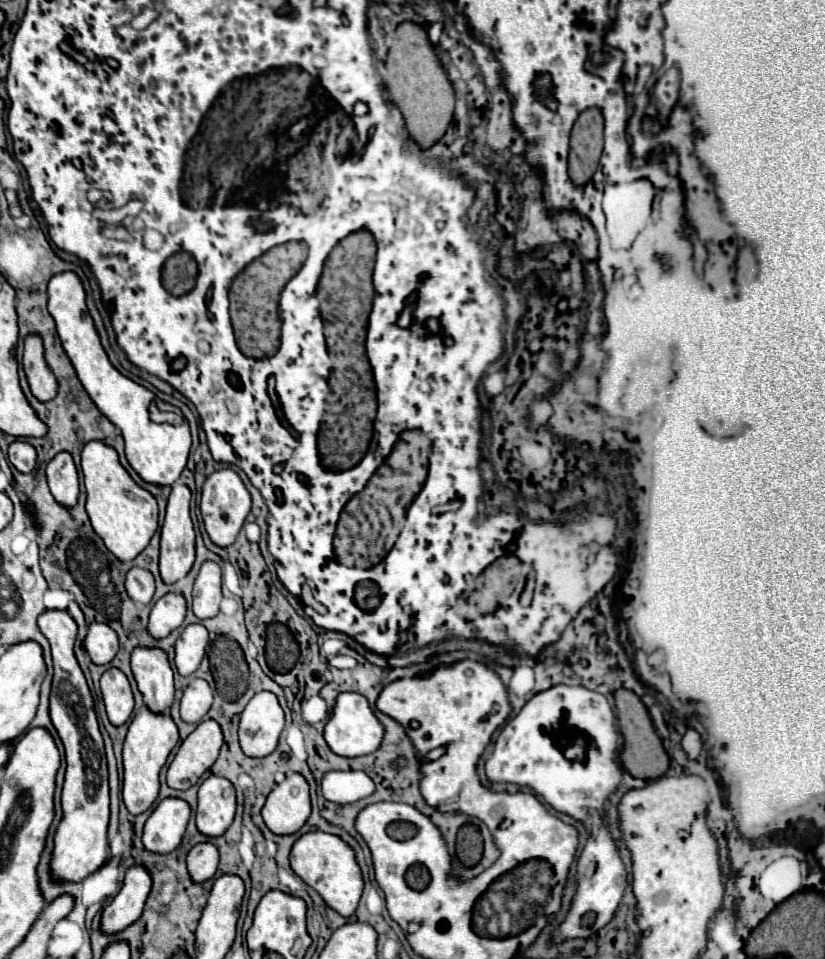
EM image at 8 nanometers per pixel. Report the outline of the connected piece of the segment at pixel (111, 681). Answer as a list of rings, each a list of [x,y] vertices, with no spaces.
[[[108,669],[100,677],[100,691],[110,723],[114,727],[126,723],[134,709],[134,697],[126,675],[120,669]]]

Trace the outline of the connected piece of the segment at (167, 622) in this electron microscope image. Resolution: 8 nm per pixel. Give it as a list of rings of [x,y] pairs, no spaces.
[[[166,593],[162,599],[156,601],[156,605],[150,611],[148,617],[148,635],[154,639],[164,639],[182,625],[186,615],[186,601],[180,593]]]

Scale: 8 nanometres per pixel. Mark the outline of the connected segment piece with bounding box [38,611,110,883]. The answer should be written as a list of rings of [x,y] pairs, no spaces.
[[[44,611],[38,617],[38,629],[50,641],[50,649],[52,649],[54,677],[52,677],[52,691],[50,691],[50,719],[64,743],[64,753],[66,753],[66,775],[64,775],[64,785],[60,795],[62,819],[54,835],[50,875],[52,881],[56,883],[66,883],[66,881],[80,883],[98,867],[102,867],[110,851],[106,839],[108,819],[110,819],[106,755],[104,755],[104,743],[98,729],[90,689],[72,651],[76,639],[74,619],[66,611]]]

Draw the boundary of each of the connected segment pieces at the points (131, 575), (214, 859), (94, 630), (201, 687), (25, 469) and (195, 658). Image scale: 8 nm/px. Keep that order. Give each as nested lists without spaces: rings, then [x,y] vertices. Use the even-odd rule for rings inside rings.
[[[134,567],[128,571],[124,587],[126,587],[126,593],[132,601],[150,603],[150,599],[154,595],[154,577],[146,569]]]
[[[198,843],[186,857],[188,875],[194,883],[204,883],[214,877],[218,867],[218,849],[212,843]]]
[[[90,623],[82,645],[92,663],[106,665],[118,653],[118,635],[106,623]]]
[[[192,679],[180,699],[180,717],[184,723],[198,723],[206,717],[214,693],[204,679]]]
[[[14,441],[8,447],[8,463],[20,473],[30,473],[36,465],[36,449],[26,441]]]
[[[196,623],[188,625],[174,645],[174,667],[180,675],[192,675],[206,657],[208,631]]]

